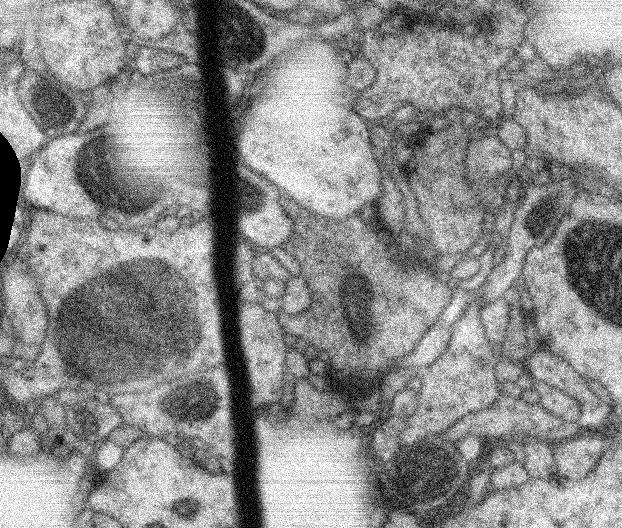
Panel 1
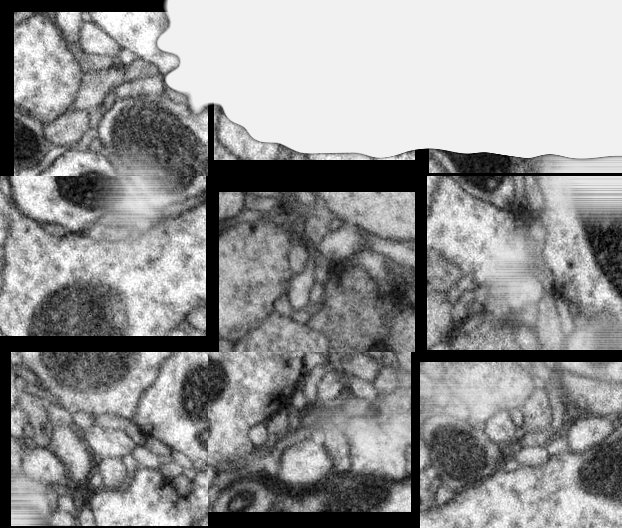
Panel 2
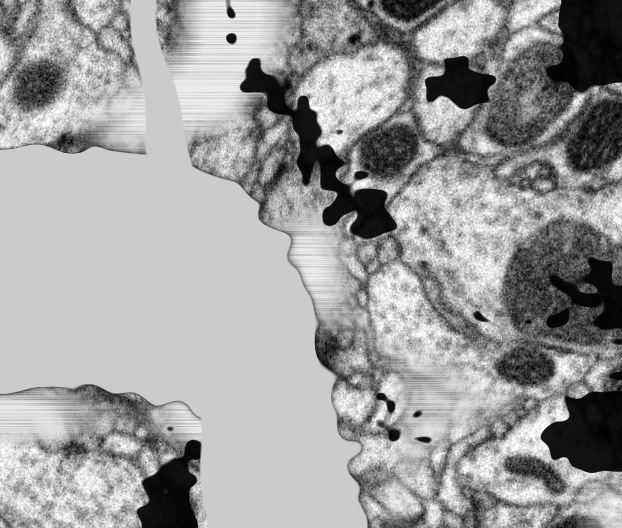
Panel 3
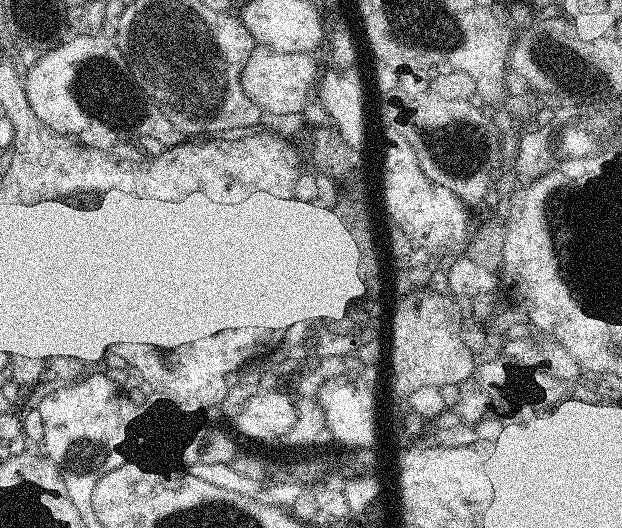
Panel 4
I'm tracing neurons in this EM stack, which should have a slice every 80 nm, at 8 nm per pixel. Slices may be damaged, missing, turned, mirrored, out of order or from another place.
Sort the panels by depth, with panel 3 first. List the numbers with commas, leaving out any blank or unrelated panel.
3, 1, 4, 2

